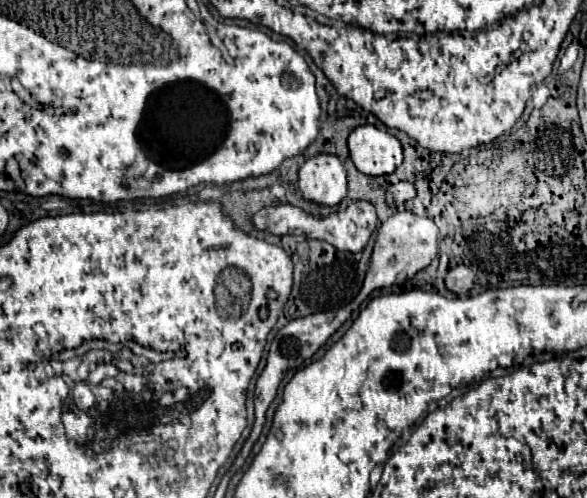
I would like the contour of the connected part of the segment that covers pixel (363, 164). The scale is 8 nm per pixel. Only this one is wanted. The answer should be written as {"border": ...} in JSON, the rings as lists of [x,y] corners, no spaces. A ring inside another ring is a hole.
{"border":[[[358,126],[352,130],[348,148],[354,166],[368,176],[392,174],[402,164],[400,142],[376,126]]]}

